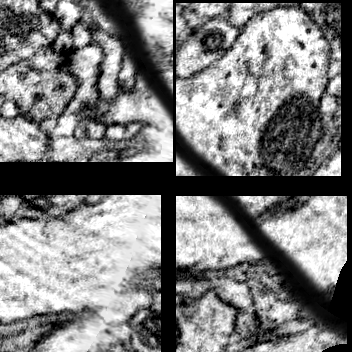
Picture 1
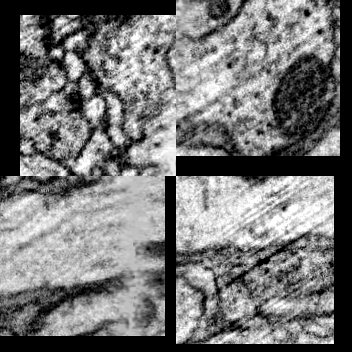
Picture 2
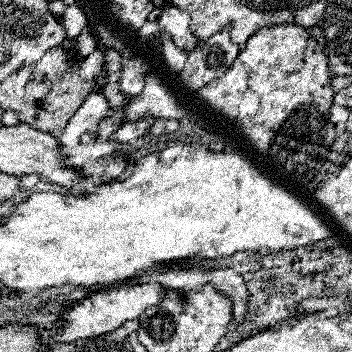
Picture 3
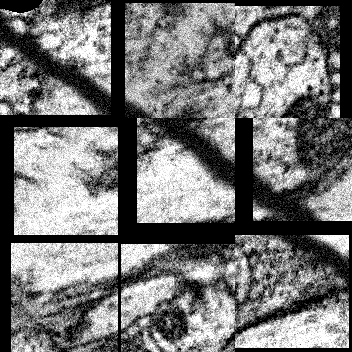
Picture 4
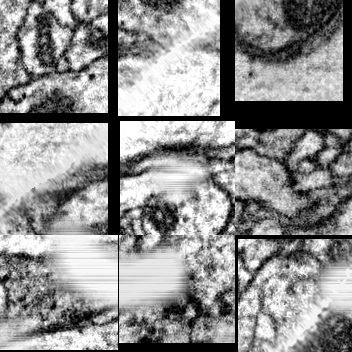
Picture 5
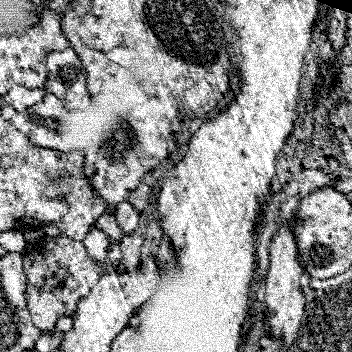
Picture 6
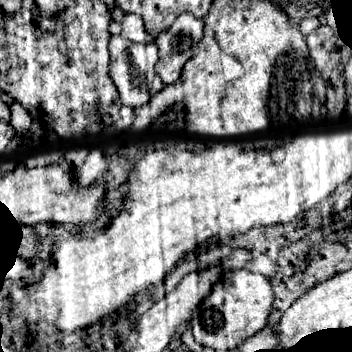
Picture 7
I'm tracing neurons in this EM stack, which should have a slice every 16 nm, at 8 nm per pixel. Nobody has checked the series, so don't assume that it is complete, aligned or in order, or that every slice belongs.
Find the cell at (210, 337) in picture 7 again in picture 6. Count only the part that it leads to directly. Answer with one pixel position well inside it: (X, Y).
(328, 230)

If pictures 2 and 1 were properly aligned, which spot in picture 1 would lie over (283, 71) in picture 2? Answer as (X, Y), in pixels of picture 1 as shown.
(272, 109)

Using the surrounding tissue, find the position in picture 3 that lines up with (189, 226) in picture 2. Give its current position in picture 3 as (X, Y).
(218, 231)

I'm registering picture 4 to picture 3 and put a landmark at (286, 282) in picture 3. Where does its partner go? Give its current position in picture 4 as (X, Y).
(289, 267)

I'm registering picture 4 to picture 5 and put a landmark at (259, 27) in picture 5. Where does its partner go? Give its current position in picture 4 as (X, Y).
(270, 171)

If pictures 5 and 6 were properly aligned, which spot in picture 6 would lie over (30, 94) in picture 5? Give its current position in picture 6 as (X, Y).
(93, 156)

